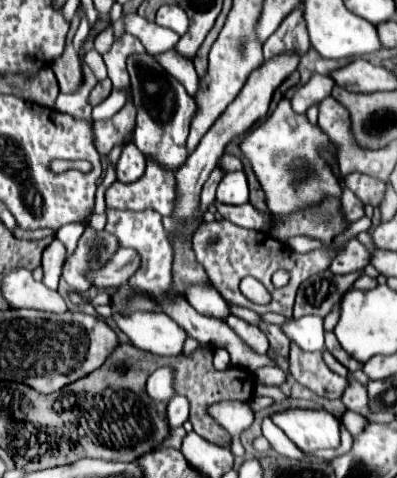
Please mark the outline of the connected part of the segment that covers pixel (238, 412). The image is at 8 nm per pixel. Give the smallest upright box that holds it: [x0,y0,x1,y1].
[207,402,253,457]

